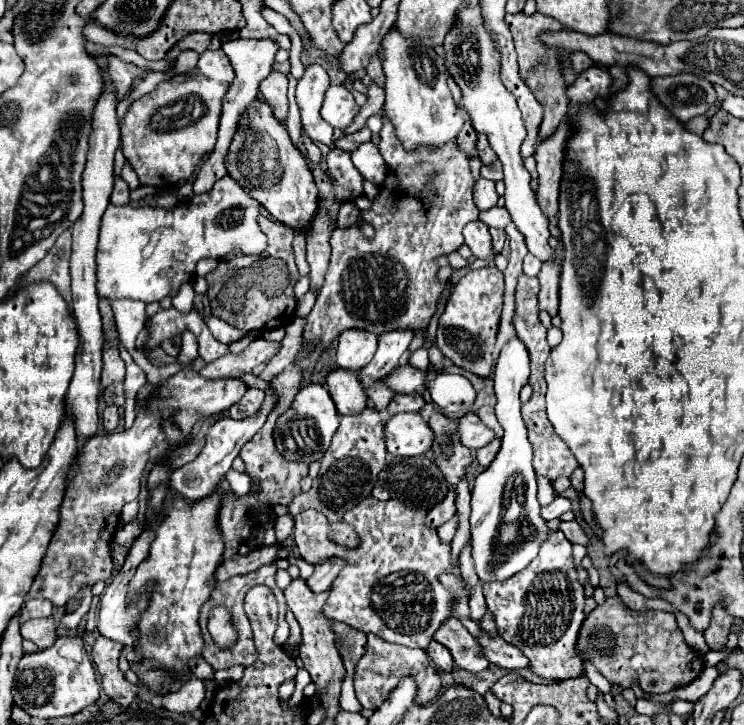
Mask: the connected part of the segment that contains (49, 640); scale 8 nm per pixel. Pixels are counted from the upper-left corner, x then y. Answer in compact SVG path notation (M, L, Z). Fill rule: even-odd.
M42 618L42 620L28 620L20 628L22 636L26 640L32 640L40 650L48 648L56 640L56 622L52 618Z

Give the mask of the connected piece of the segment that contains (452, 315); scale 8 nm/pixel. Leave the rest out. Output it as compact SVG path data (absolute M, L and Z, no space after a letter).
M496 266L472 270L454 286L446 302L446 310L438 322L436 346L442 350L442 354L456 366L470 370L482 378L490 376L492 372L492 348L496 342L498 320L502 312L502 290L504 276Z

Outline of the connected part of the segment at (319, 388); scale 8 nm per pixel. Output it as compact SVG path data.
M308 384L300 388L290 410L278 418L276 428L274 428L274 442L276 442L278 452L286 460L304 460L310 464L324 456L338 424L340 424L340 416L336 412L336 406L328 390L322 384Z

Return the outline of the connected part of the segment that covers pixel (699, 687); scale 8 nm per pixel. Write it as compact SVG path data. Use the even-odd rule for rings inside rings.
M715 666L704 668L700 675L687 686L660 695L646 694L645 697L647 700L655 702L670 702L681 699L694 703L710 690L718 676Z

